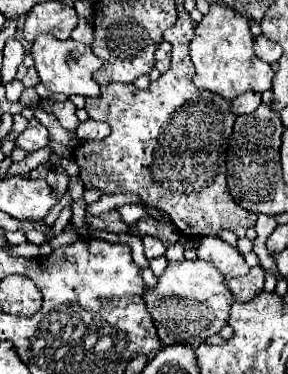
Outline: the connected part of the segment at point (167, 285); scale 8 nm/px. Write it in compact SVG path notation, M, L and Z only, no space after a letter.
M172 262L158 278L158 288L148 290L144 296L148 312L154 318L162 346L188 344L200 346L206 338L218 334L230 316L230 306L234 302L232 292L226 286L226 278L208 262Z

